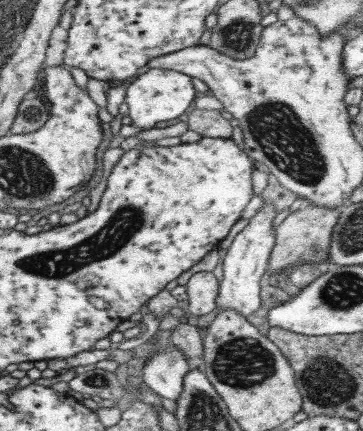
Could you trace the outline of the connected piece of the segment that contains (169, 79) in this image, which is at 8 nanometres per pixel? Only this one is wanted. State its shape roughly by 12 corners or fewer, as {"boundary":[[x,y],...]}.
{"boundary":[[150,68],[128,87],[132,126],[156,128],[193,107],[191,78]]}

